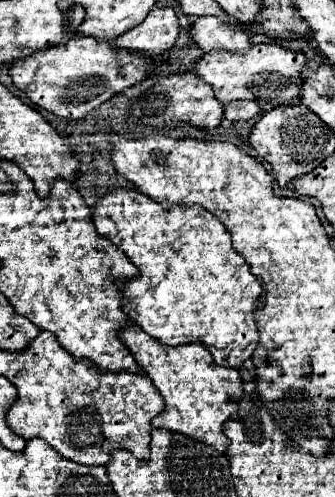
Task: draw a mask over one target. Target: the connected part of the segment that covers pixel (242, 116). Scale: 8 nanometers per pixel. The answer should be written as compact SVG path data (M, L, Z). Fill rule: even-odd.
M231 101L229 105L225 105L225 119L231 123L249 121L259 113L261 113L261 107L257 101Z

